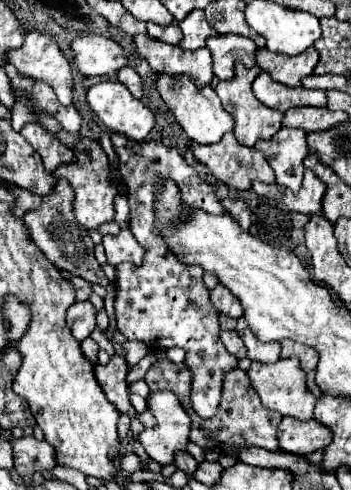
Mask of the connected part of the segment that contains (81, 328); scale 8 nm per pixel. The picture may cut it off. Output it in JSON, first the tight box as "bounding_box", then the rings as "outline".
{"bounding_box":[69,302,95,342],"outline":[[[75,302],[69,308],[69,324],[75,334],[75,338],[81,342],[95,330],[95,308],[93,304],[87,302]]]}

